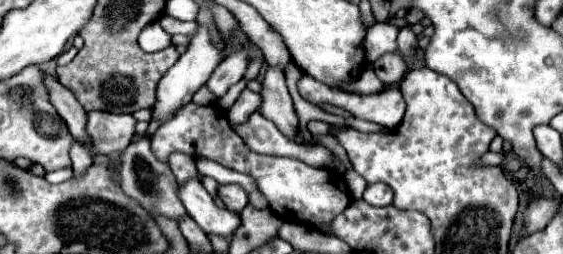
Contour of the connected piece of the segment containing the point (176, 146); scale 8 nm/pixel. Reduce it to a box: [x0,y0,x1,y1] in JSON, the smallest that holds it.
[152,103,352,227]

